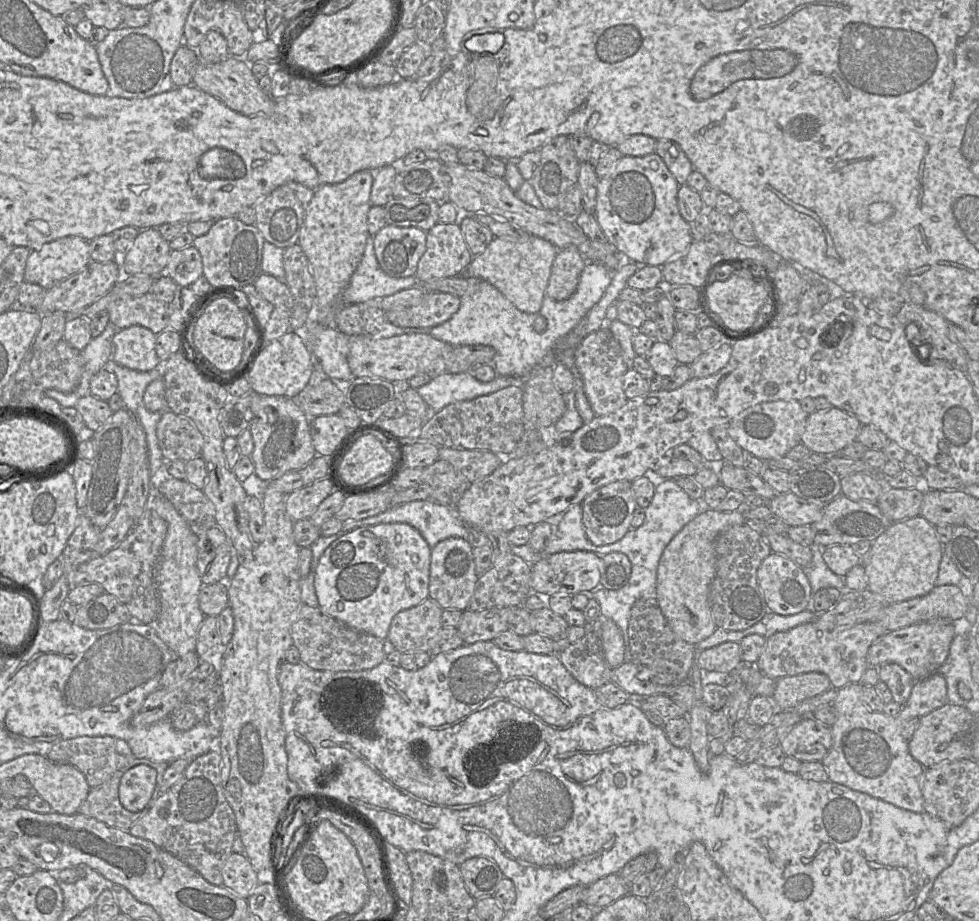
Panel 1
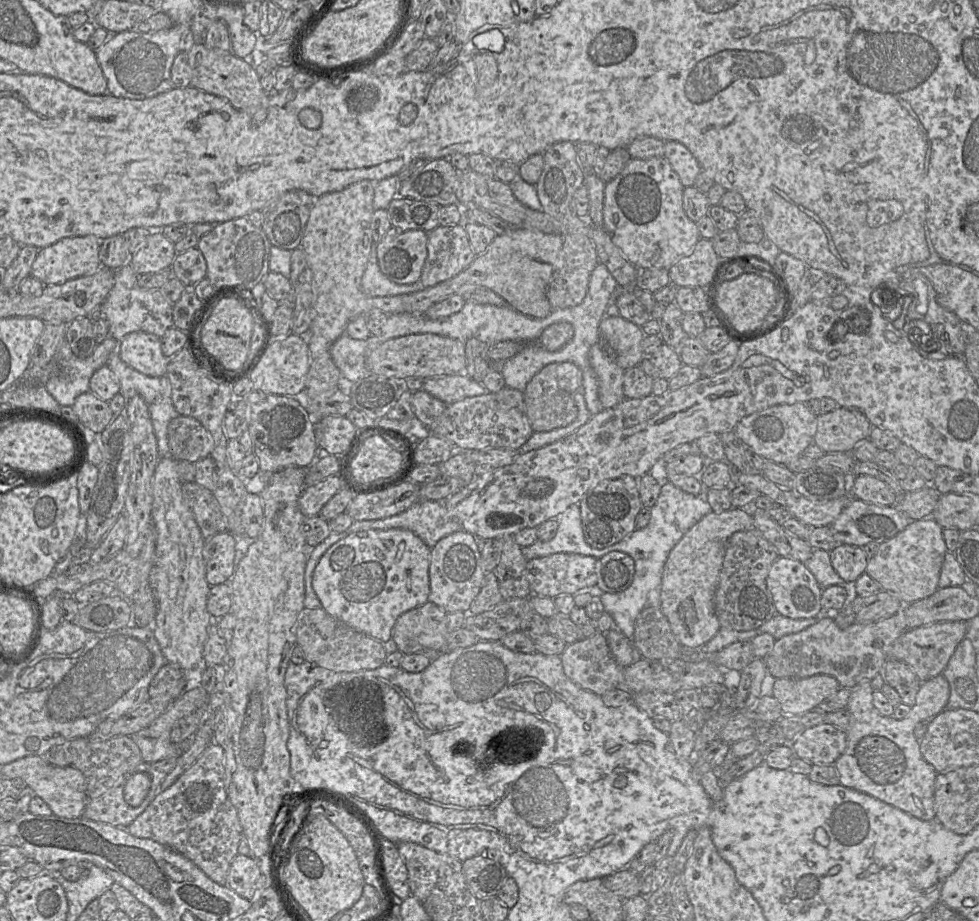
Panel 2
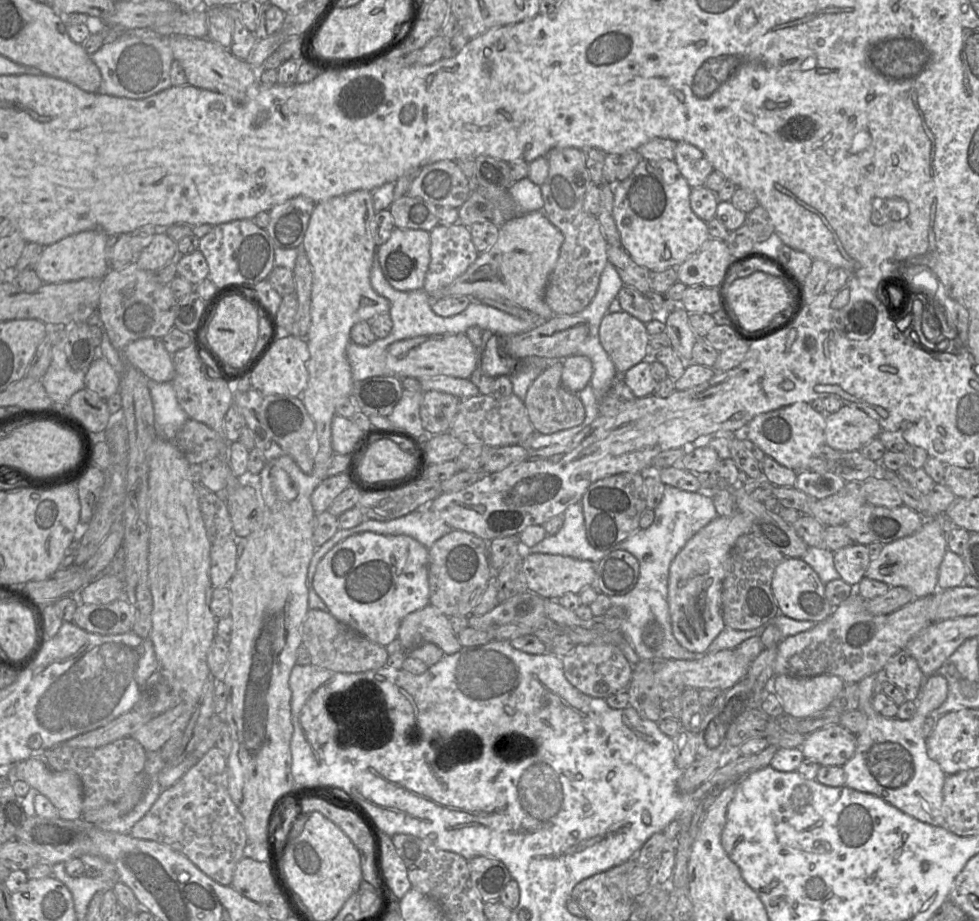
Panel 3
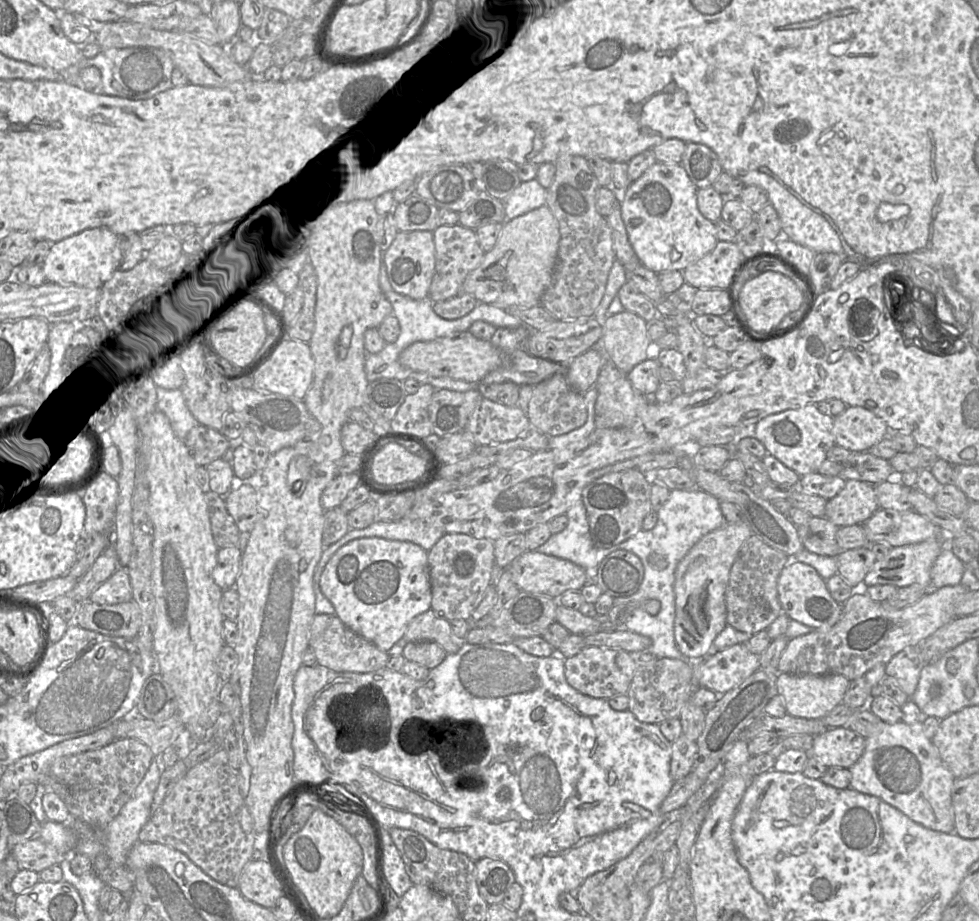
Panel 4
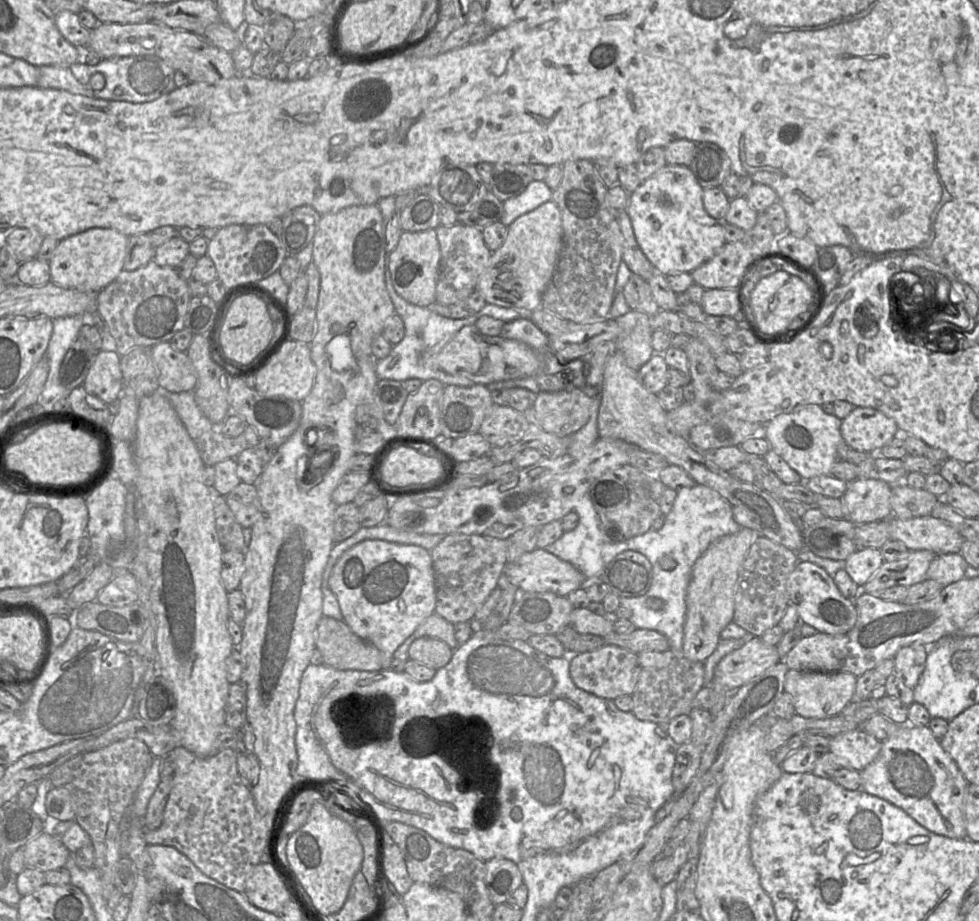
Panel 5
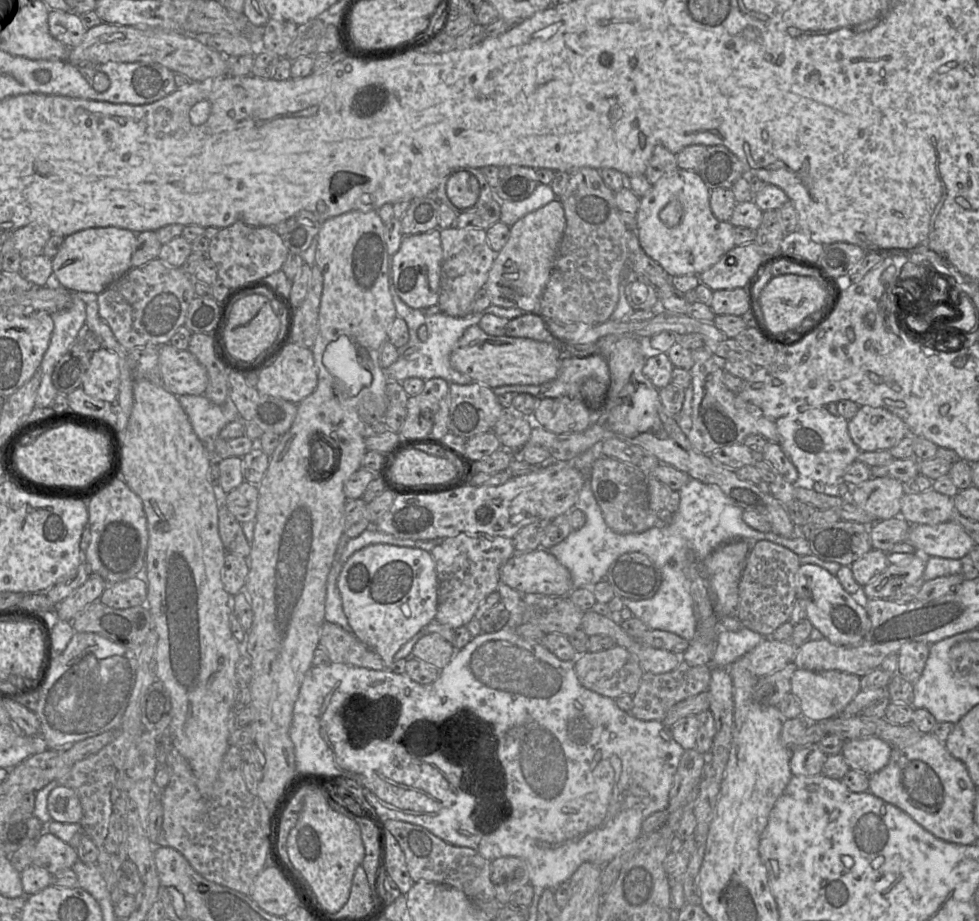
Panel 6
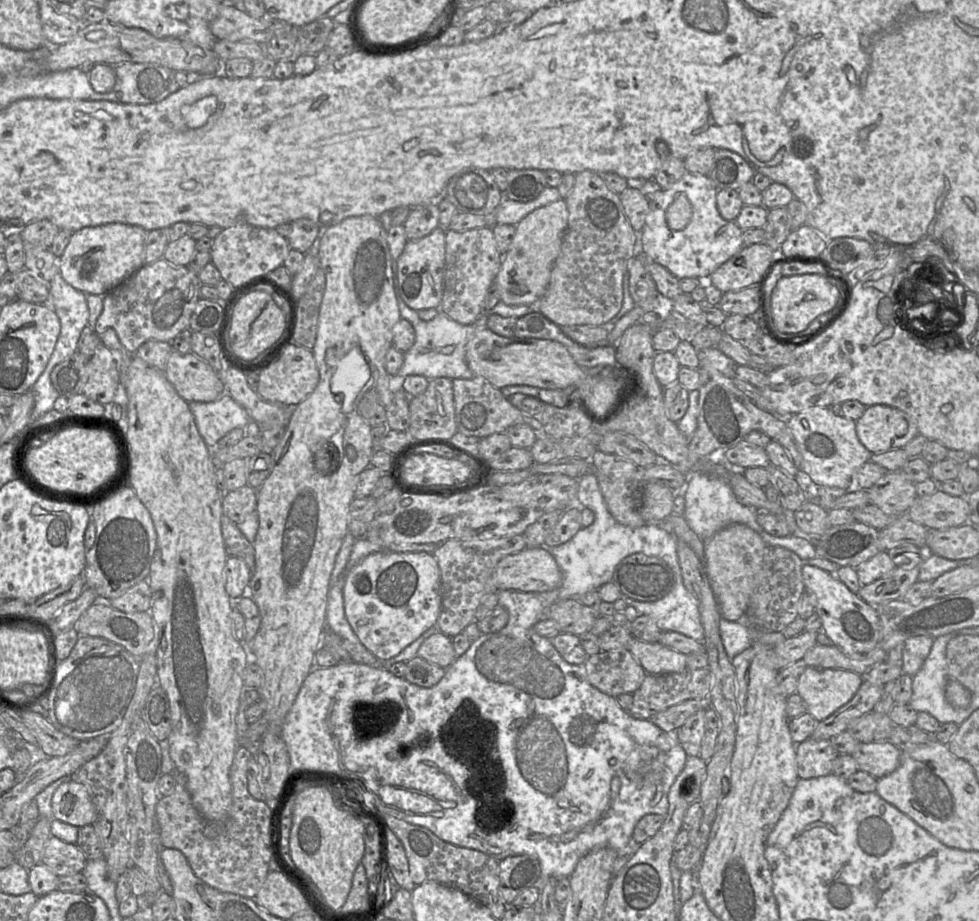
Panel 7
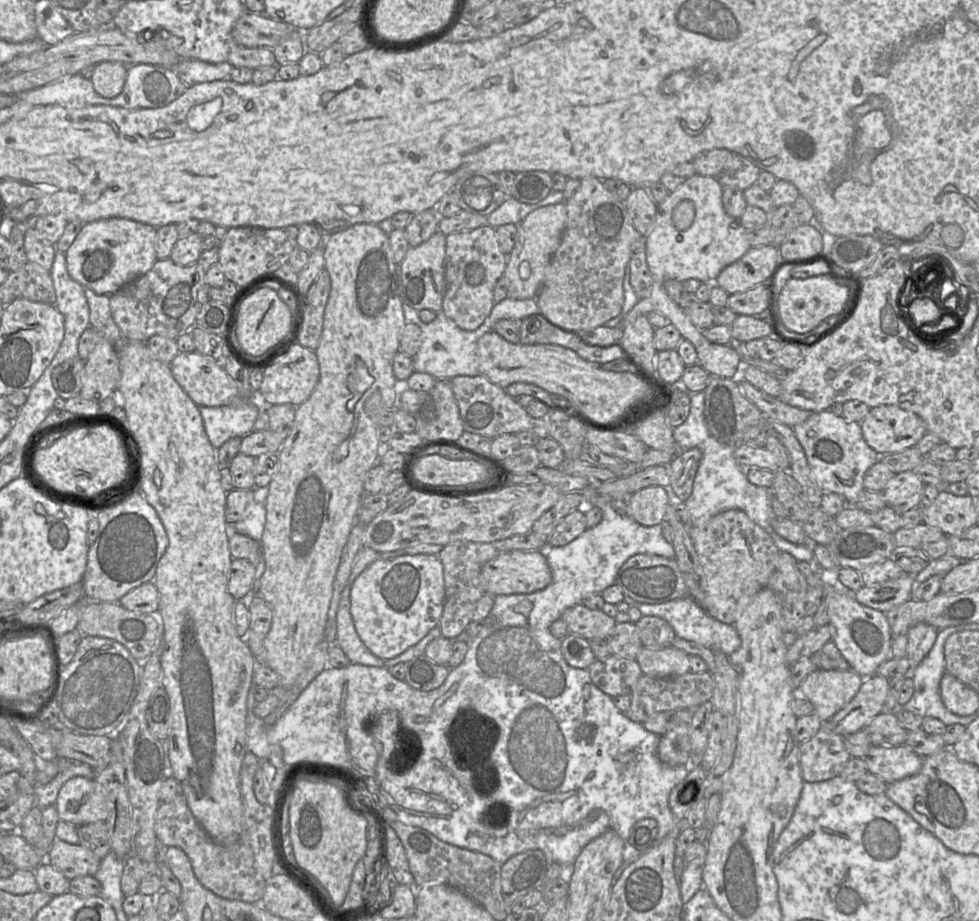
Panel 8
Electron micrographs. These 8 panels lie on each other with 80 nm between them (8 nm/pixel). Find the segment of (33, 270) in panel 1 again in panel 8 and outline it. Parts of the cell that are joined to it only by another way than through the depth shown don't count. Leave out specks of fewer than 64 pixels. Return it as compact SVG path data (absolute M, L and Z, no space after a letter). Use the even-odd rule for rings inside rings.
M112 217L85 223L65 252L70 276L99 295L112 295L148 272L157 260L157 228L132 219Z

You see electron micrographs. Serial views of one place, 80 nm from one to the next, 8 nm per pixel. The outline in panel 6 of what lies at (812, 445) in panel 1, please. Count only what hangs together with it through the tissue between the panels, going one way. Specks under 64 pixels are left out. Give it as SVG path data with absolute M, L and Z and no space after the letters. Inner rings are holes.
M860 406L857 414L848 421L848 432L863 452L874 452L888 450L896 446L905 436L909 434L906 423L895 413L880 406Z

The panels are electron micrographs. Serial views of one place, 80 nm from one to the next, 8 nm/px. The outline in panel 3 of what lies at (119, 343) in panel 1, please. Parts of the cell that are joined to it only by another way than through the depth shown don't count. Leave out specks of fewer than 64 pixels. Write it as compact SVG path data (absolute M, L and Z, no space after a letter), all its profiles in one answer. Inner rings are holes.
M161 338L135 340L120 352L127 363L139 369L148 379L160 383L172 382L173 355L166 350Z

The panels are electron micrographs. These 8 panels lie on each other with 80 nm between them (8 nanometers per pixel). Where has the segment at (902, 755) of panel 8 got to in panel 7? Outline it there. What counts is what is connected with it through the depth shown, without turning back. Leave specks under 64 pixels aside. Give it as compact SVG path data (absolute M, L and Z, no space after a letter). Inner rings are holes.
M890 741L859 743L852 754L859 770L880 779L892 773L900 764L902 751Z

